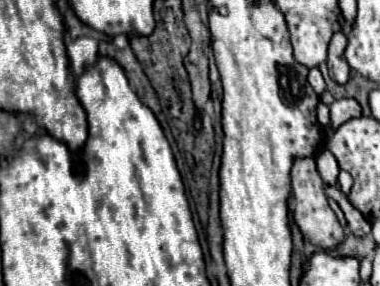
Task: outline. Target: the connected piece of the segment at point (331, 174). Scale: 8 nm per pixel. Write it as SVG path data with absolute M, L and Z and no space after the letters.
M326 147L316 151L316 165L318 165L318 171L320 171L324 183L328 183L328 185L336 185L338 183L336 181L338 173L340 173L338 161L336 161L336 157Z

